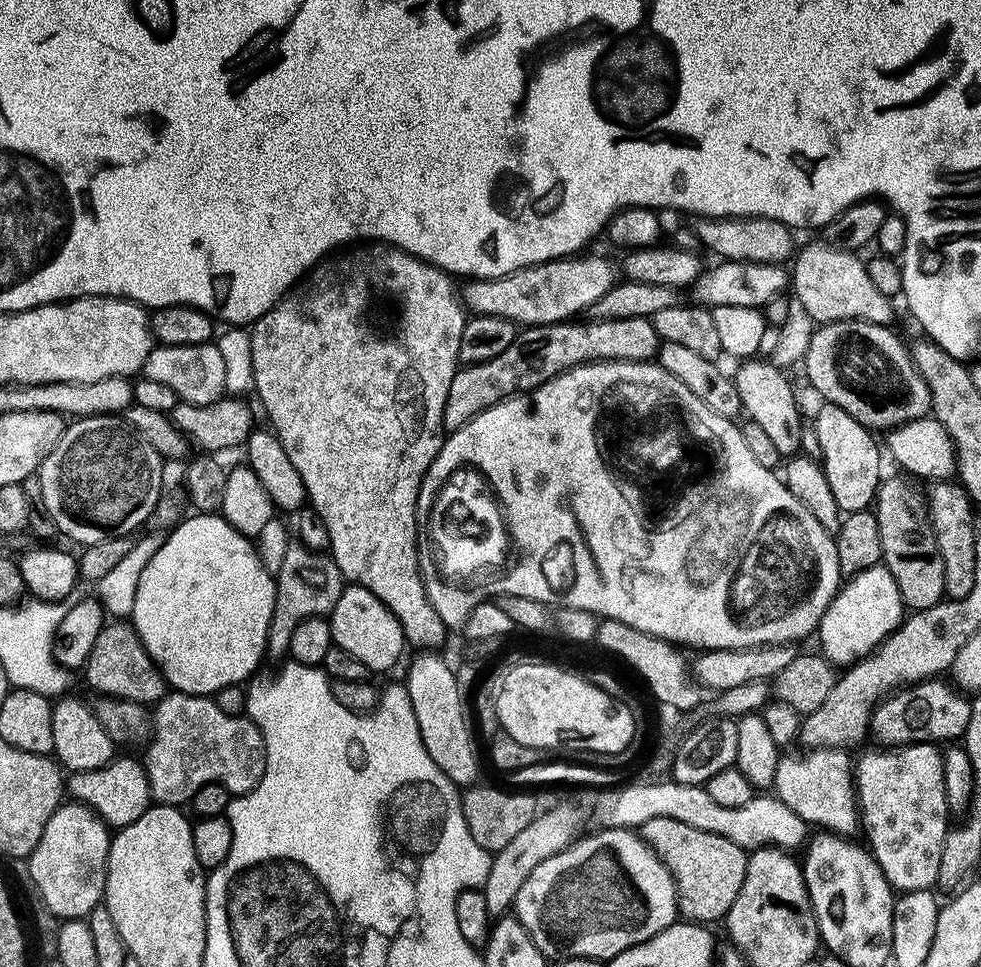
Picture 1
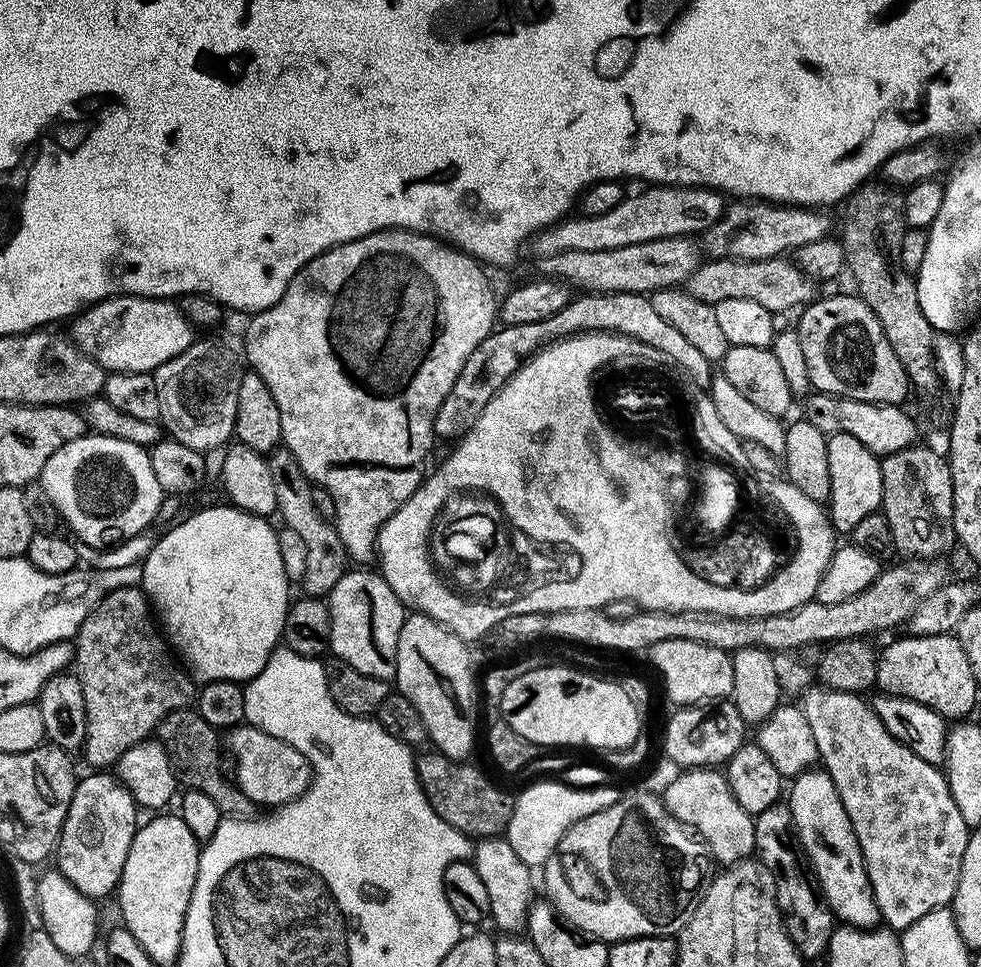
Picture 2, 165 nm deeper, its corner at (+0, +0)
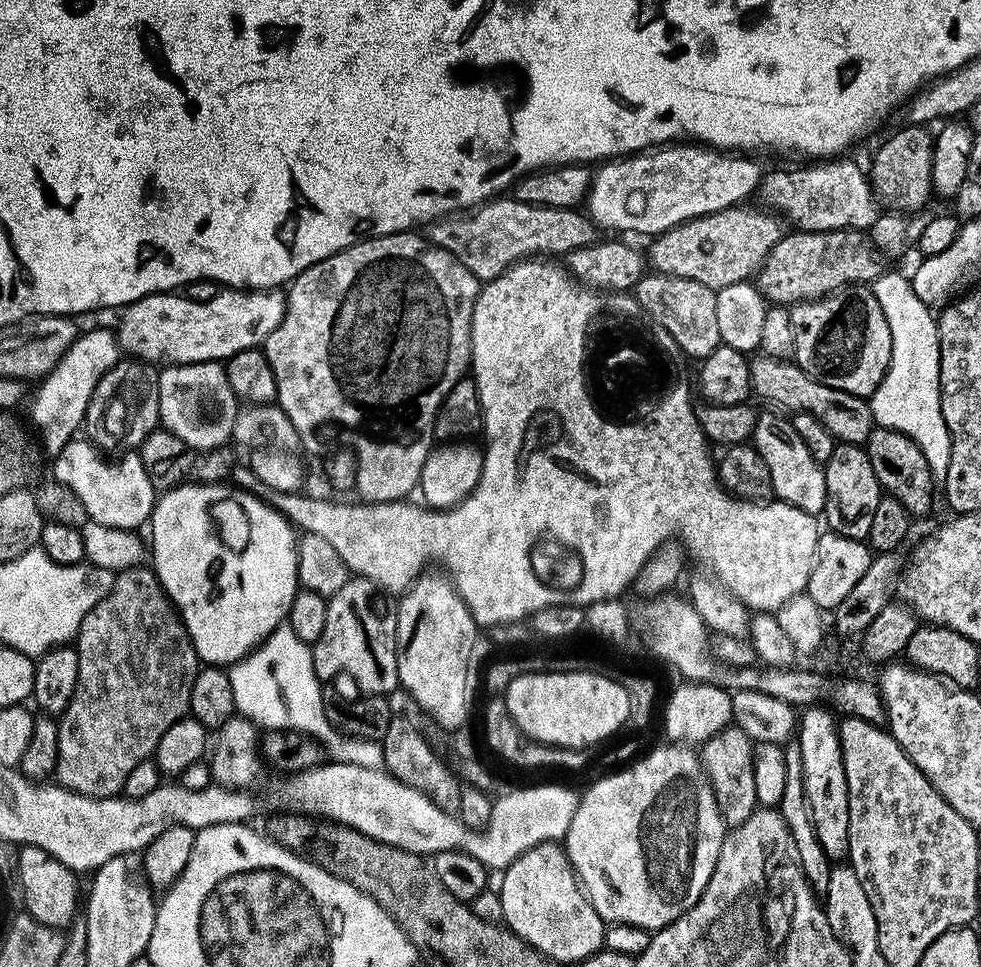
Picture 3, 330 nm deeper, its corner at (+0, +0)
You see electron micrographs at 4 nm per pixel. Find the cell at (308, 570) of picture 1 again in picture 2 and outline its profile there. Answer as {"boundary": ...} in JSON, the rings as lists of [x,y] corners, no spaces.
{"boundary":[[[281,446],[267,457],[267,461],[271,480],[274,482],[276,512],[284,519],[283,527],[294,530],[294,534],[302,538],[302,546],[306,546],[306,562],[302,581],[303,595],[317,598],[327,597],[350,564],[350,557],[344,549],[342,538],[336,533],[335,527],[323,521],[321,515],[317,513],[311,494],[313,483],[302,470],[302,466],[298,466],[294,454],[290,454],[287,448]]]}

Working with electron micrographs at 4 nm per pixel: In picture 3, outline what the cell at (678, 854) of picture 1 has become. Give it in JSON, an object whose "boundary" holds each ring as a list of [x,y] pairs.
{"boundary":[[[729,726],[714,734],[714,738],[705,742],[698,752],[700,764],[704,768],[704,773],[708,775],[708,785],[716,795],[718,810],[728,826],[746,822],[746,818],[750,818],[750,814],[754,814],[758,807],[758,793],[754,787],[753,743],[741,728]]]}

